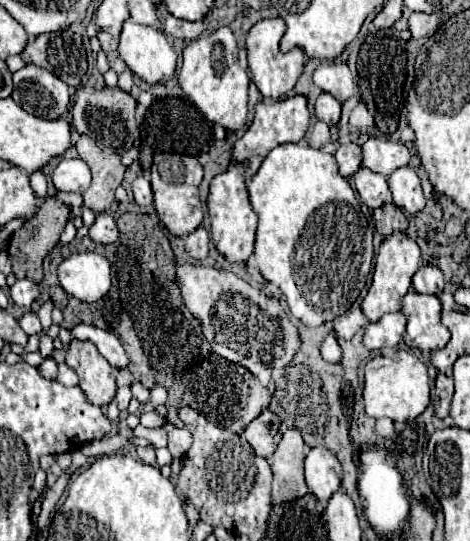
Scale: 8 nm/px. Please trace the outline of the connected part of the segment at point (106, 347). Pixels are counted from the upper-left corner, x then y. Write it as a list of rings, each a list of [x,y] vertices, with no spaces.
[[[85,324],[75,326],[71,332],[77,340],[85,340],[85,338],[91,340],[113,368],[127,368],[129,366],[129,358],[121,346],[121,342],[117,340],[117,336],[113,336],[105,330],[99,330],[95,326],[85,326]]]

